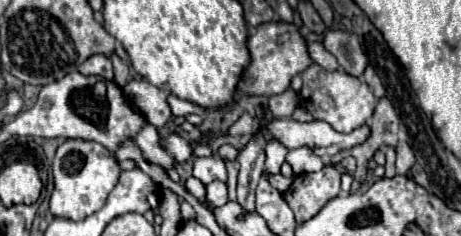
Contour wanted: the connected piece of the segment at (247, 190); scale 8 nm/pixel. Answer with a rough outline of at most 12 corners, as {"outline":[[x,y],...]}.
{"outline":[[264,137],[240,151],[238,203],[254,211],[254,191],[264,171]]}

